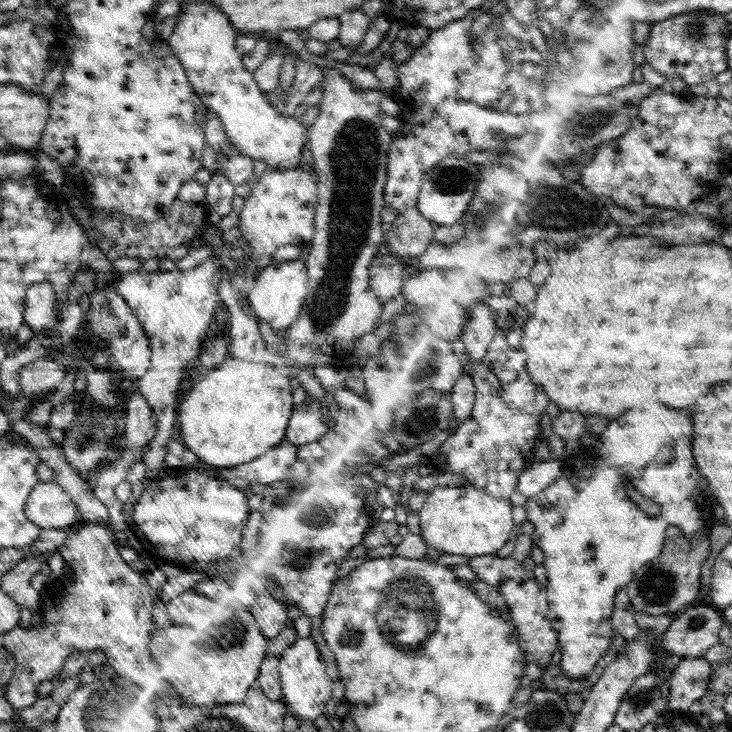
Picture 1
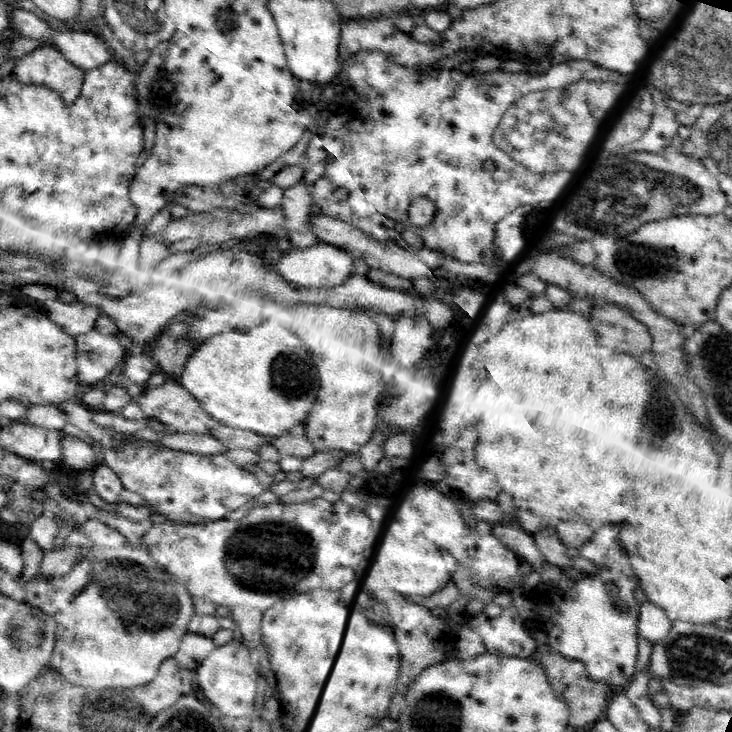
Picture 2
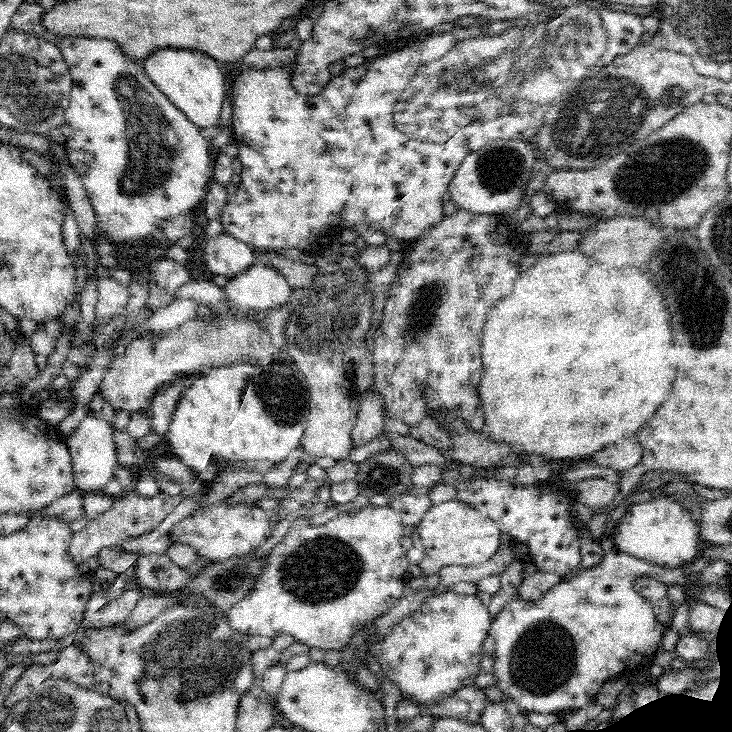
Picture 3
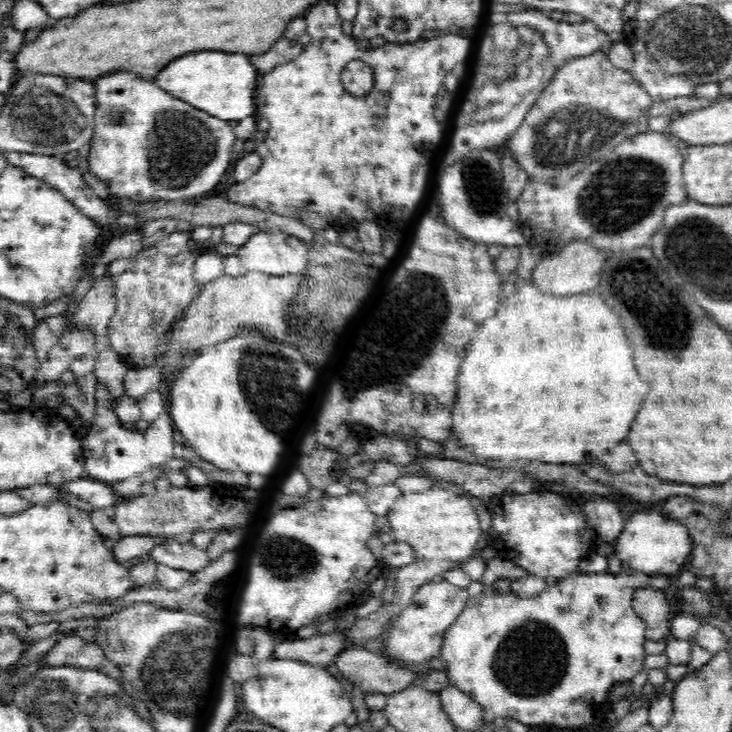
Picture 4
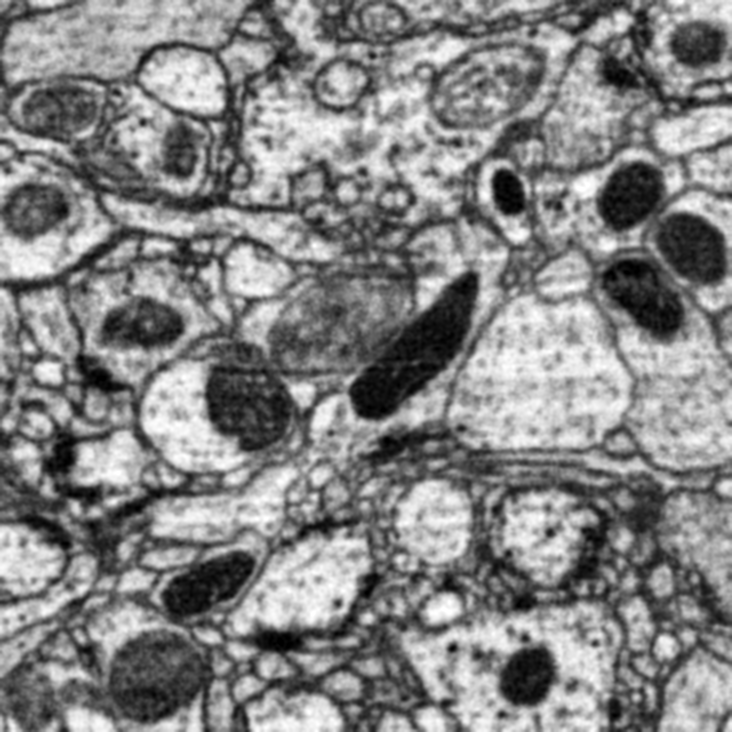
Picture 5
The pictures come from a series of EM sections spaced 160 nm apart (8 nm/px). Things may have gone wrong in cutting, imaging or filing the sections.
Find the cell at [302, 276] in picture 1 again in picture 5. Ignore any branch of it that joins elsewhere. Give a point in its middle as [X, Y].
[252, 271]

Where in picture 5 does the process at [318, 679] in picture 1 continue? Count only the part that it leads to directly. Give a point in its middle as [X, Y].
[303, 727]

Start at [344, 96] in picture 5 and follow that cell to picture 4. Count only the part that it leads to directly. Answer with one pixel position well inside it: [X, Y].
[357, 78]

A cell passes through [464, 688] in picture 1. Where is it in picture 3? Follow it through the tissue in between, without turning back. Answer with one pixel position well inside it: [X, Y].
[439, 649]

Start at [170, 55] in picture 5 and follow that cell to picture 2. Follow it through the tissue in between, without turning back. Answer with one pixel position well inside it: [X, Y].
[310, 28]

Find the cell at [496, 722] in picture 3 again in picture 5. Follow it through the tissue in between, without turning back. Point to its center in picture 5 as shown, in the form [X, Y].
[430, 719]

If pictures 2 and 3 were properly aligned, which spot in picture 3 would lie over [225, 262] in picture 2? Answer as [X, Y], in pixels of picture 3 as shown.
[187, 311]

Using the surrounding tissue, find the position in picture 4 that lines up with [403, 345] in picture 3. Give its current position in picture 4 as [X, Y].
[377, 336]

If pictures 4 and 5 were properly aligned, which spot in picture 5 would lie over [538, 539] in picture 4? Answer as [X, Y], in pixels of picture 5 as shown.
[535, 534]

